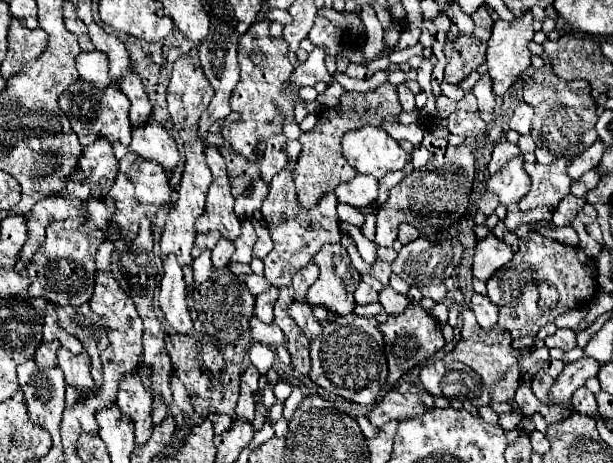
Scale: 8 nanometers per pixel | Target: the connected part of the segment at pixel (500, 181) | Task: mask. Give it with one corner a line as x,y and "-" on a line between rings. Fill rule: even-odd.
522,157
512,159
506,167
502,167
500,173
492,175
484,183
486,191
498,195
500,203
506,207
518,203
526,195
526,191
530,191
530,177
526,175
522,163
524,163

